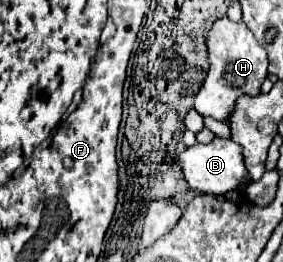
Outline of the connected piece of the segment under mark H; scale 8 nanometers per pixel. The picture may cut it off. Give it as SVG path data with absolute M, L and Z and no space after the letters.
M227 16L213 22L211 30L205 38L207 54L209 54L209 72L201 90L195 96L193 108L201 116L213 116L217 120L227 122L227 114L231 114L231 106L235 106L235 98L247 94L257 96L263 80L267 78L267 52L255 40L253 32L243 22L231 22Z

